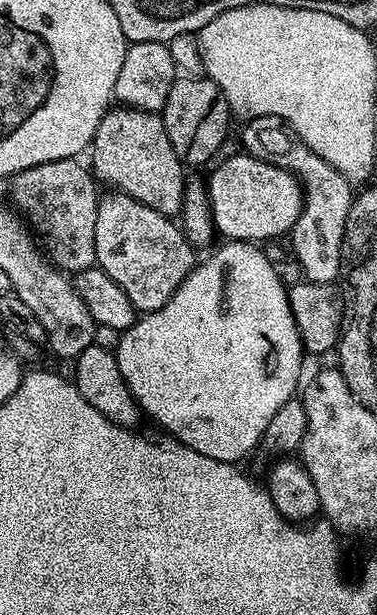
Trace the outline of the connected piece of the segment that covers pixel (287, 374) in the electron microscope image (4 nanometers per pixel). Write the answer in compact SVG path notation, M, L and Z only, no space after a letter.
M230 242L218 248L214 254L209 254L205 259L198 261L193 270L185 277L183 284L163 304L163 308L153 310L149 314L141 314L133 327L122 333L115 351L119 372L131 392L131 396L139 404L142 415L154 418L162 426L168 437L178 441L181 445L199 452L203 456L211 456L211 460L223 460L224 462L240 463L240 458L245 458L253 449L261 446L261 438L267 432L267 424L271 424L275 412L291 400L302 385L301 382L301 358L303 359L303 347L299 330L295 324L295 316L289 307L289 292L286 283L281 283L275 267L269 263L267 255L261 251L260 245L252 242Z

